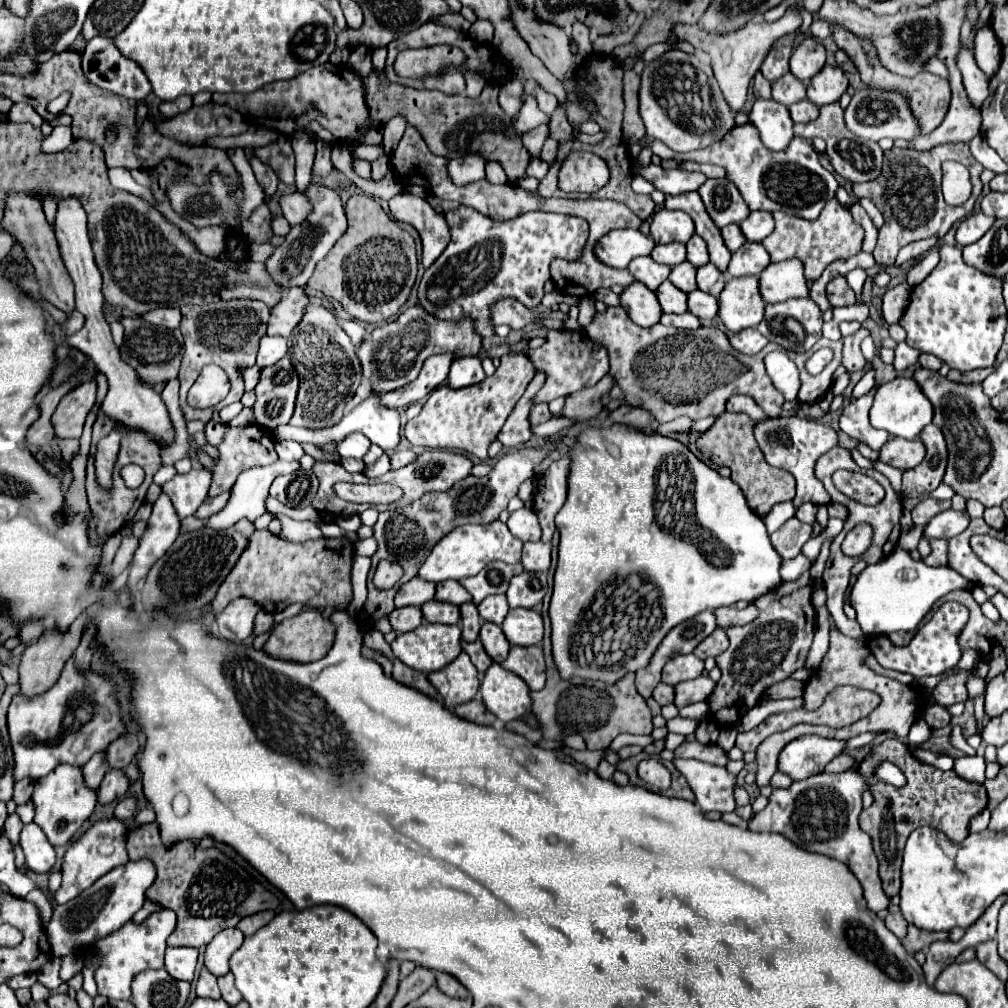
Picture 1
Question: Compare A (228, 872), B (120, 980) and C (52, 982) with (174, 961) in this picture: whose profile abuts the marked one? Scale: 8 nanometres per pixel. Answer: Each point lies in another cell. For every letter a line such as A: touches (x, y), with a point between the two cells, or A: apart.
A: touches (183, 945)
B: touches (164, 956)
C: apart

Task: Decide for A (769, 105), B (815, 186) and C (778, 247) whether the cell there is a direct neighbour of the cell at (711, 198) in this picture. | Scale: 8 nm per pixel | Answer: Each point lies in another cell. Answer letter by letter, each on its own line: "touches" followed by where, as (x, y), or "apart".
A: apart
B: touches (739, 192)
C: apart

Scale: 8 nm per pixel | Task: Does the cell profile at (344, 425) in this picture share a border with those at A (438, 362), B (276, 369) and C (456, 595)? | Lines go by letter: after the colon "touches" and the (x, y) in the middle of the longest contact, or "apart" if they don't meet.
A: touches (384, 405)
B: touches (279, 425)
C: apart

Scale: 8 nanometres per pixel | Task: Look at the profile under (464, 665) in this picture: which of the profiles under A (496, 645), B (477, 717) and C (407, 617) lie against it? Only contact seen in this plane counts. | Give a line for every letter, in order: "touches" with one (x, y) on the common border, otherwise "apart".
A: apart
B: touches (465, 702)
C: apart

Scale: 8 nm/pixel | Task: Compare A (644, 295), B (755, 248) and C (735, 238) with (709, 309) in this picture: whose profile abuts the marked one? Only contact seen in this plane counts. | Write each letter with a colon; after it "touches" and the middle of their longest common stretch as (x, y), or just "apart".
A: apart
B: apart
C: apart

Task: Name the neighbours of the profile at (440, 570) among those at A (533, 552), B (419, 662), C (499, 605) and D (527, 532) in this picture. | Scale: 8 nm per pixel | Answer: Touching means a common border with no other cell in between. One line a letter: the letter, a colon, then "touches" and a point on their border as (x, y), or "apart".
A: touches (521, 552)
B: apart
C: apart
D: touches (513, 534)

